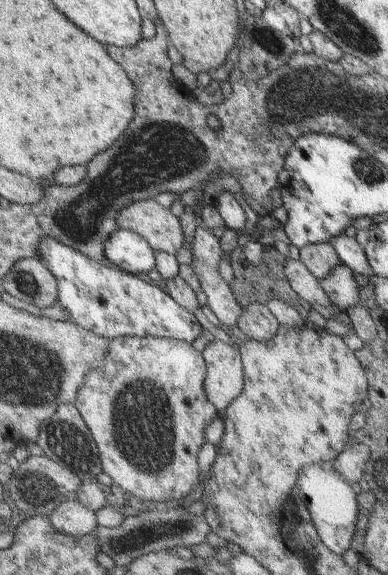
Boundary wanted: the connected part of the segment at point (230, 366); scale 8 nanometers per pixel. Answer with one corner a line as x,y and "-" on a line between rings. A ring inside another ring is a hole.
220,340
207,343
202,350
206,366
204,393
218,411
224,411
242,389
242,363
238,351

